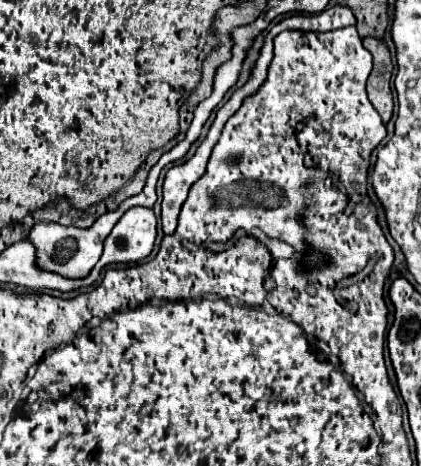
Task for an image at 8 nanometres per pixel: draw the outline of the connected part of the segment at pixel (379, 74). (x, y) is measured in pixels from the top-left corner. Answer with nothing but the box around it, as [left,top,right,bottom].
[362,37,394,125]

